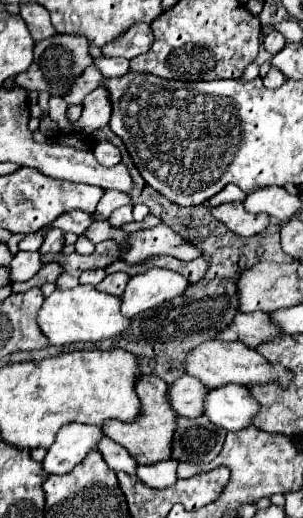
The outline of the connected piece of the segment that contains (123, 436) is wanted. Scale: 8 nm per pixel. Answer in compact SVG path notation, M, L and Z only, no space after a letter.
M143 375L139 381L137 381L137 395L143 403L141 411L143 415L133 421L133 423L105 423L103 425L103 431L109 439L117 441L119 445L127 447L129 453L137 459L137 463L141 465L153 465L157 461L165 461L169 459L169 455L173 453L173 435L177 431L177 413L169 407L169 385L159 379L157 375Z

